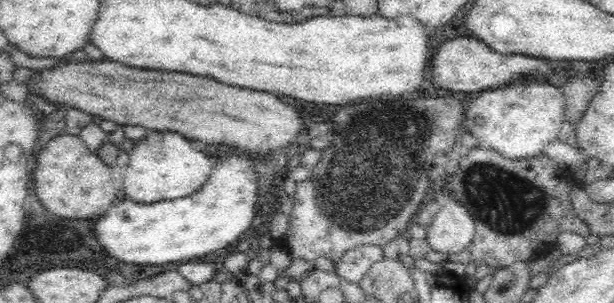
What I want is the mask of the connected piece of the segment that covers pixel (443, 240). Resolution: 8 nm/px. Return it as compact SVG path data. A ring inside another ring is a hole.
M451 197L426 229L431 248L448 254L468 249L475 232L474 217L459 199Z

